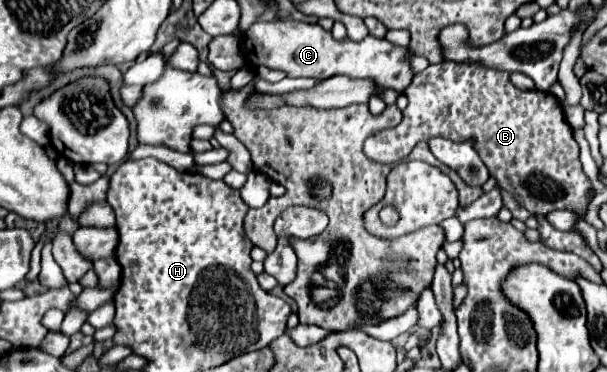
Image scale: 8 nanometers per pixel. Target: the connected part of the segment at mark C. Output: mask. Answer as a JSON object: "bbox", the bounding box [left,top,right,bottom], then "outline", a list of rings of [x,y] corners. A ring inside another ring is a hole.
{"bbox":[242,20,414,94],"outline":[[[296,20],[256,22],[244,32],[242,46],[246,54],[246,64],[252,68],[268,66],[284,70],[290,78],[310,76],[320,80],[334,74],[344,74],[348,78],[370,78],[376,84],[376,94],[382,94],[388,88],[404,92],[414,76],[408,62],[408,56],[412,54],[410,48],[394,46],[386,38],[374,36],[366,36],[362,42],[352,42],[350,38],[336,42],[332,34],[322,30],[318,24],[304,24]]]}

